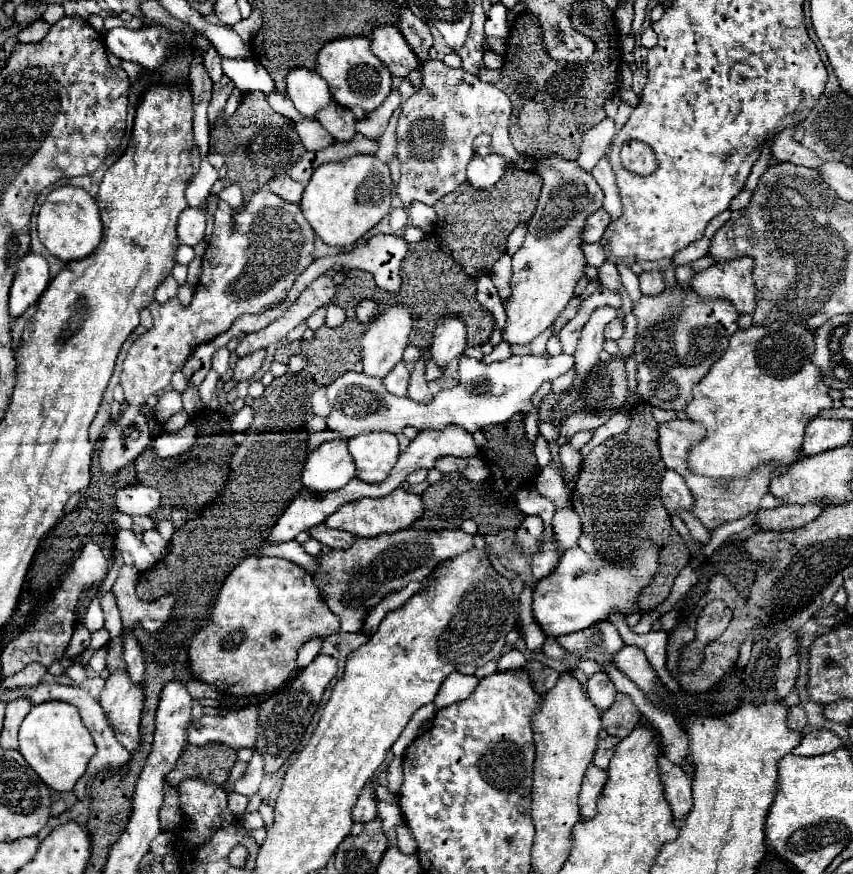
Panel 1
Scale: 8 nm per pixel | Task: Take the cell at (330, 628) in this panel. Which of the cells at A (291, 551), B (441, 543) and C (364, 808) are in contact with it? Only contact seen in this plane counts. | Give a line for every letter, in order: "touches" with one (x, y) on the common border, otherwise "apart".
A: touches (289, 560)
B: touches (333, 613)
C: apart

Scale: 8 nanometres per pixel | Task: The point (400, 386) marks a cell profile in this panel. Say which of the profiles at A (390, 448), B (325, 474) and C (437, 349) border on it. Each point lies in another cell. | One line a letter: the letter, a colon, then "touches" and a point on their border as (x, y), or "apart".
A: apart
B: apart
C: apart

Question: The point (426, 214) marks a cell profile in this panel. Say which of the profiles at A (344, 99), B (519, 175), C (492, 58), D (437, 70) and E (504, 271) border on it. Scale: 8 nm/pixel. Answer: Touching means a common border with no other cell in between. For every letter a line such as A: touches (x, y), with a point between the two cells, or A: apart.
A: apart
B: touches (436, 217)
C: apart
D: touches (420, 201)
E: apart

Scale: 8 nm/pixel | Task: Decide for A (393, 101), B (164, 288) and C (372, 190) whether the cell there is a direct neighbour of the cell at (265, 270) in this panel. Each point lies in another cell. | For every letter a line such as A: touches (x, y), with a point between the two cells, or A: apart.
A: apart
B: touches (165, 301)
C: touches (306, 220)

